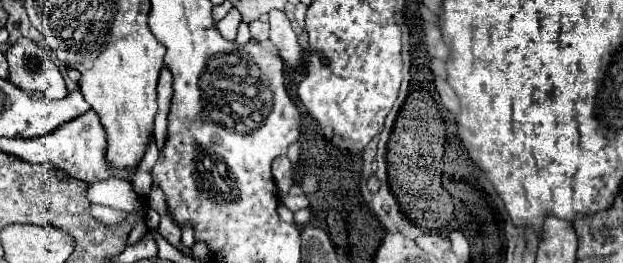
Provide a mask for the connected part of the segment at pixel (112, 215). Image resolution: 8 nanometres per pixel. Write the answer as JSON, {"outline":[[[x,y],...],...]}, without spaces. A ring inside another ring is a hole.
{"outline":[[[91,204],[89,214],[104,225],[112,225],[126,220],[128,214],[124,211],[116,210],[104,205]]]}

